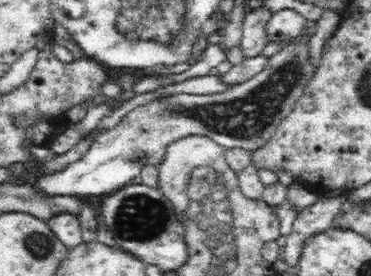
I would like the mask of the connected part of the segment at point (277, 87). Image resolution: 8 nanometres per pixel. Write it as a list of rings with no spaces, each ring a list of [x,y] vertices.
[[[308,43],[282,46],[282,50],[269,58],[262,72],[226,92],[204,95],[182,92],[133,108],[114,127],[98,134],[79,160],[60,171],[34,178],[30,186],[48,197],[116,192],[130,184],[144,166],[158,166],[169,144],[186,135],[206,135],[226,149],[255,151],[271,139],[280,122],[293,110],[314,72],[308,61]]]

